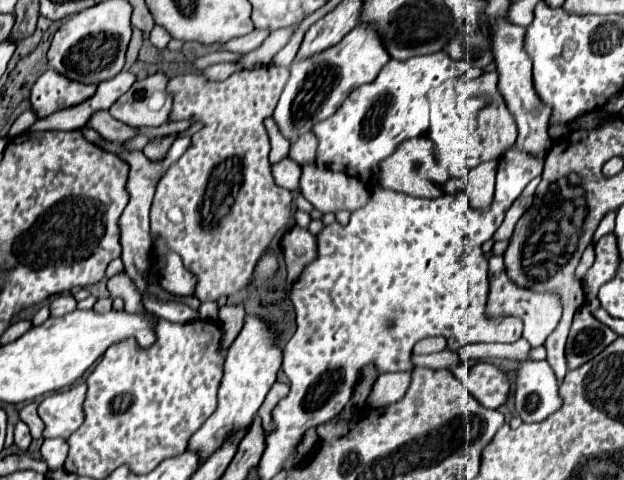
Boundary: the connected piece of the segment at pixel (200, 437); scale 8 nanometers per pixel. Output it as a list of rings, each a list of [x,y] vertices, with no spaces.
[[[247,315],[241,333],[237,335],[237,339],[227,349],[225,375],[223,375],[221,385],[219,385],[217,409],[189,441],[189,449],[199,453],[201,461],[205,461],[207,455],[211,455],[229,435],[247,427],[253,421],[267,391],[275,383],[277,371],[281,369],[281,365],[283,365],[283,351],[279,349],[277,333],[261,317]]]

